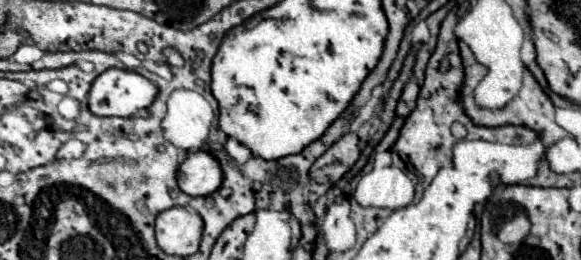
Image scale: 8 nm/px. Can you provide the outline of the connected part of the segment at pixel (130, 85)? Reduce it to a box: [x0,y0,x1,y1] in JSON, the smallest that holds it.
[88,68,158,116]

